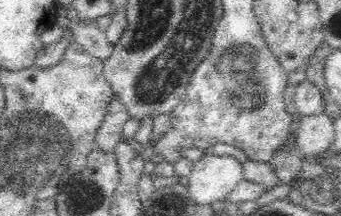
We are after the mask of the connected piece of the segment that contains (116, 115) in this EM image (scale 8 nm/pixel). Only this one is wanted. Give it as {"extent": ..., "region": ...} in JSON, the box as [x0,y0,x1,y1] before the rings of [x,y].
{"extent":[94,99,130,151],"region":[[[117,99],[116,102],[115,100],[108,103],[104,121],[102,121],[100,129],[96,131],[96,137],[94,137],[95,145],[101,151],[114,150],[122,138],[124,124],[130,119],[121,100]]]}

